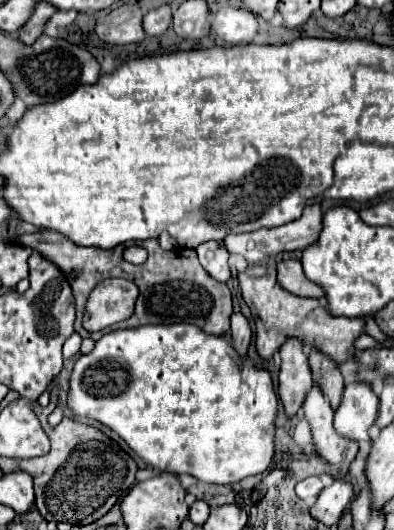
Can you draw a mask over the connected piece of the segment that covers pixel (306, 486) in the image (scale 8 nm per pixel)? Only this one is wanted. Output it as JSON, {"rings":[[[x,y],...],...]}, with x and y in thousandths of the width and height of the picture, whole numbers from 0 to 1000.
{"rings":[[[777,900],[772,908],[761,908],[751,915],[751,930],[761,942],[772,942],[777,949],[797,949],[802,938],[817,926],[817,908],[807,900]]]}

